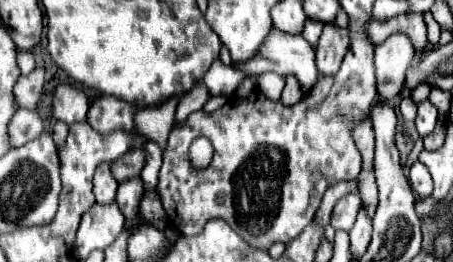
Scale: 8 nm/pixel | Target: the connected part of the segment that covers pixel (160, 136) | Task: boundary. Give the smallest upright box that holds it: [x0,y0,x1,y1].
[133,98,179,151]

